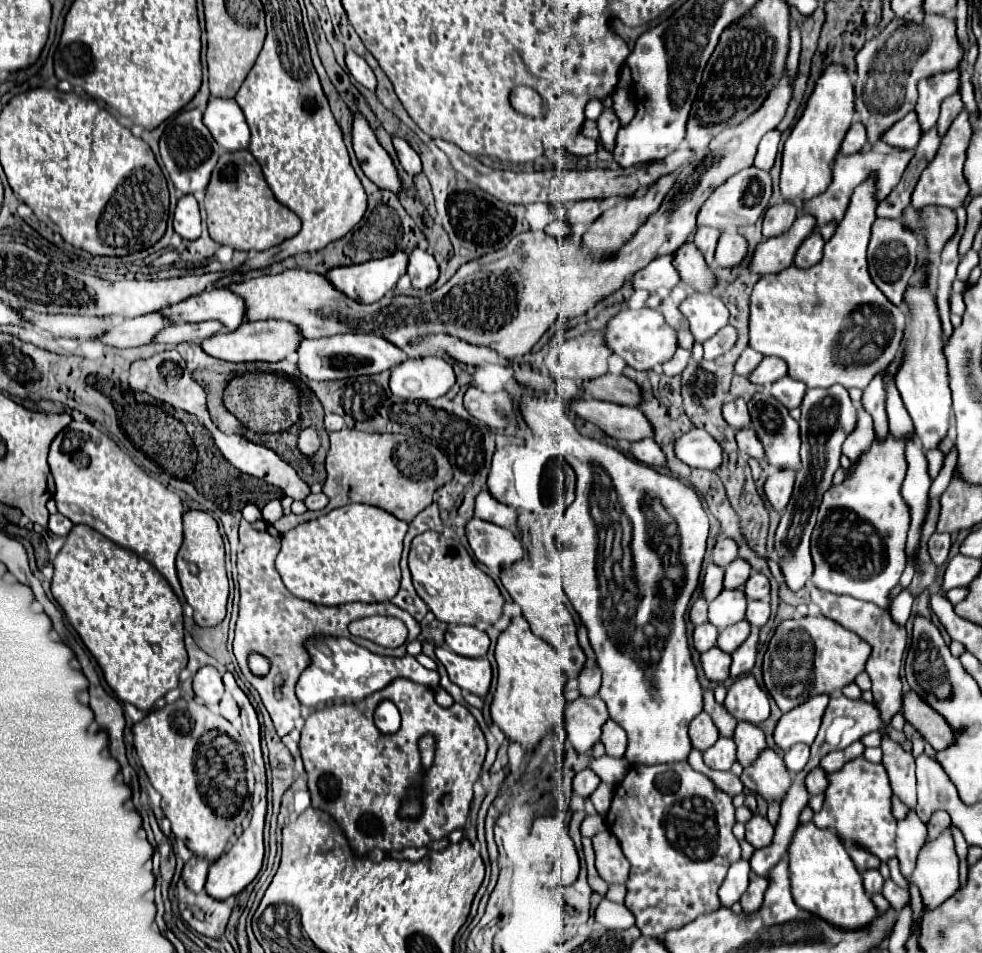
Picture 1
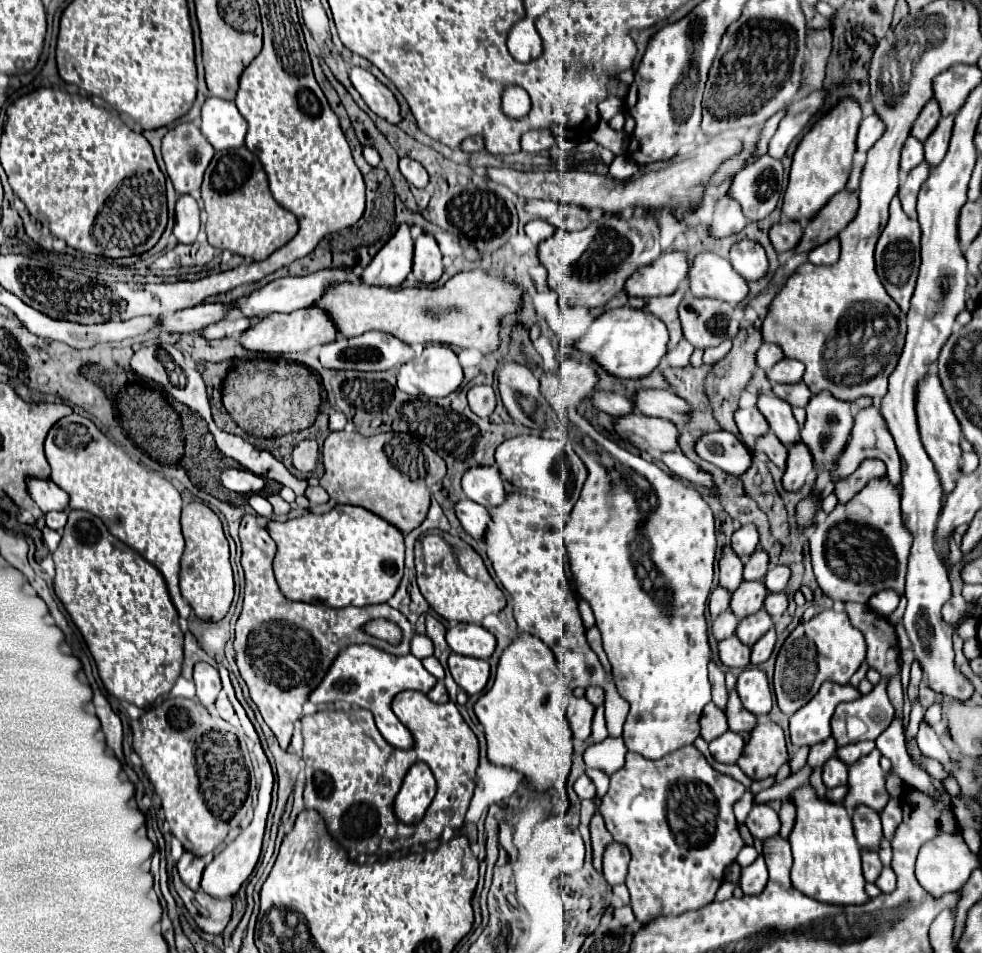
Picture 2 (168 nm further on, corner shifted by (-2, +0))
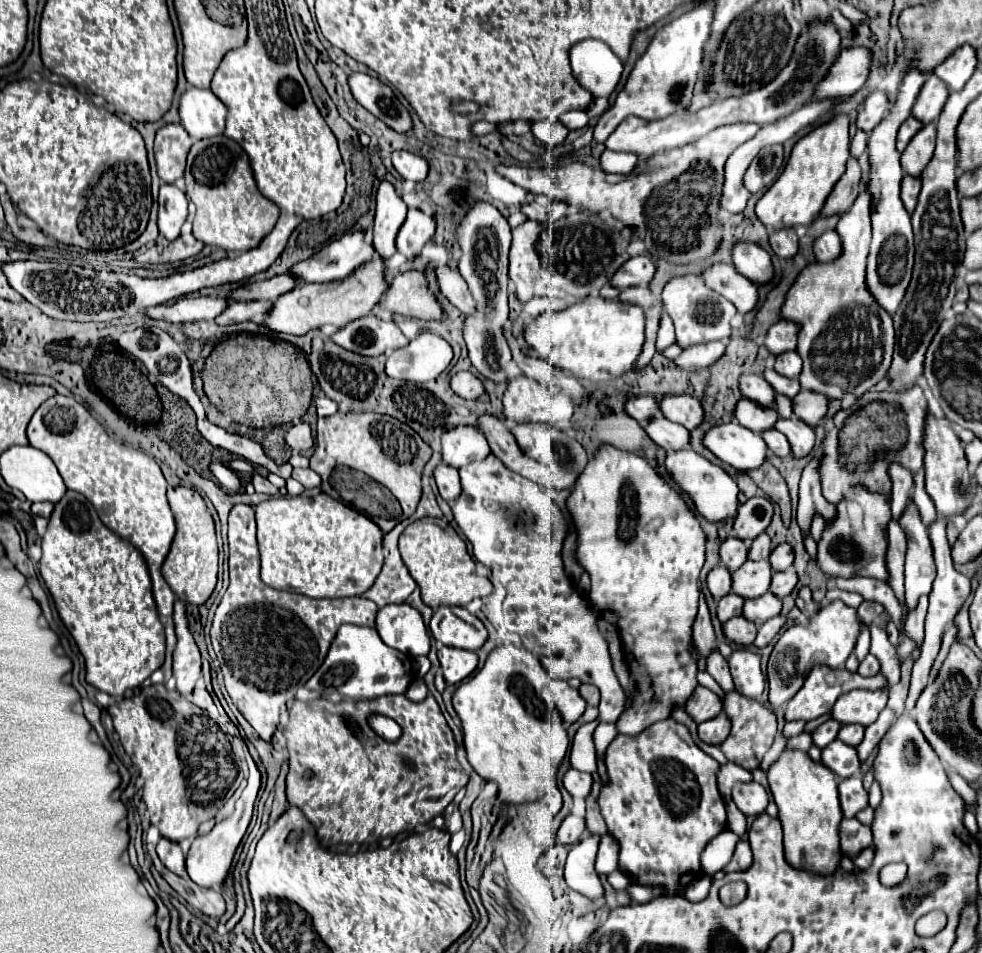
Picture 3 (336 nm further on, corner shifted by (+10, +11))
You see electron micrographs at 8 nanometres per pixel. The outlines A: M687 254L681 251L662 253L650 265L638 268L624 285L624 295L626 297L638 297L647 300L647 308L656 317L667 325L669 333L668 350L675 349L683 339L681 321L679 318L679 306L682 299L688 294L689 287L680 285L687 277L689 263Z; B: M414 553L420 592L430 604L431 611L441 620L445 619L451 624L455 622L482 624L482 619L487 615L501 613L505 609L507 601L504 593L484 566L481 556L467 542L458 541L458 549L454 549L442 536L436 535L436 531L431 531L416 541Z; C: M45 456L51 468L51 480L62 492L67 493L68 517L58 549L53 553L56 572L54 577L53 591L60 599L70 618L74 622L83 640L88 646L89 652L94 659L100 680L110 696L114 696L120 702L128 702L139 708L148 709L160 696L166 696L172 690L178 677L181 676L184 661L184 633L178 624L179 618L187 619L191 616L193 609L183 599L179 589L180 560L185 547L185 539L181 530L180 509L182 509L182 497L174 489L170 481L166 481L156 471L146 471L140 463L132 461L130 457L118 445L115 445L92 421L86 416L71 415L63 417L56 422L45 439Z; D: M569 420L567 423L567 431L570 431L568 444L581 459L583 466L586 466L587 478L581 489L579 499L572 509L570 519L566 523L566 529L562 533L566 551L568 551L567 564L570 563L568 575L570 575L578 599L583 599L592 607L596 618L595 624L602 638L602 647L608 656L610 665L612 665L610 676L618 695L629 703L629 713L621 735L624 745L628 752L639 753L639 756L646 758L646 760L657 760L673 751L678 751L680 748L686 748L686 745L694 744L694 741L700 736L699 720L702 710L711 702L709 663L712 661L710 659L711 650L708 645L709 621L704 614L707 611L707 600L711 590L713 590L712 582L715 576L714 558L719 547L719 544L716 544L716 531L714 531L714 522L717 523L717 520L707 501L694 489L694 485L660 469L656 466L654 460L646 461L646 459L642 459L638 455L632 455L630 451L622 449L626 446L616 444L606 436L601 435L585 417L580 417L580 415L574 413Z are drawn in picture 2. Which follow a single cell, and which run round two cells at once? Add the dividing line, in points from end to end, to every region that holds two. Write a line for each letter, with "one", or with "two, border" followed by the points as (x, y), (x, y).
A: two, border (680, 285), (670, 294), (646, 299)
B: one
C: two, border (68, 511), (82, 509), (93, 513), (112, 534), (143, 556), (163, 577), (179, 617)
D: one

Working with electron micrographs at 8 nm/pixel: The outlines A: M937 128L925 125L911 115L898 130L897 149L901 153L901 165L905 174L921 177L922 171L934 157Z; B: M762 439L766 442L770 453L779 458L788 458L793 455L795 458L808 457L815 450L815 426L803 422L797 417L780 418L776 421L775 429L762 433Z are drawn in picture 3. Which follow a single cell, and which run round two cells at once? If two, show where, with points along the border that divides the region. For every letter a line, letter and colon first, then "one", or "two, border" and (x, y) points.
A: two, border (924, 124), (910, 139), (900, 152)
B: two, border (775, 429), (785, 436), (790, 444), (792, 454)

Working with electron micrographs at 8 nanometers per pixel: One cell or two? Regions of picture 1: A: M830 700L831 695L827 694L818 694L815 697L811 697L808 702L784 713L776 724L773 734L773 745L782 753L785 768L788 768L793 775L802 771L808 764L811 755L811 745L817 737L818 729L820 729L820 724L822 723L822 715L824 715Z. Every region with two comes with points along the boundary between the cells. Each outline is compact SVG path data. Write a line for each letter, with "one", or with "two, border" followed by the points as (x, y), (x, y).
A: two, border (810, 746), (804, 742), (797, 742), (782, 753)

